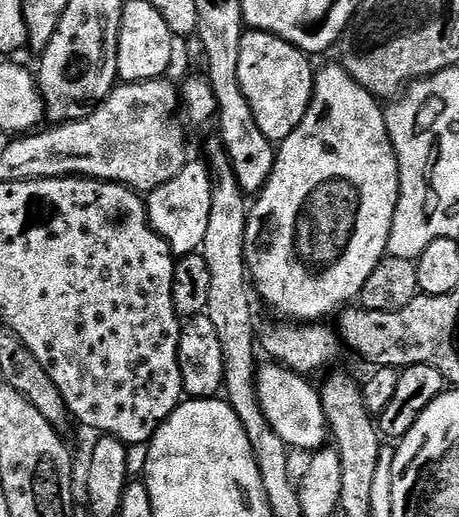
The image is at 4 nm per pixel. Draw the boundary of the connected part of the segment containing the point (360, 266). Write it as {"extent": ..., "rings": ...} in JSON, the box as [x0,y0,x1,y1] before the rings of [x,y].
{"extent":[245,65,399,321],"rings":[[[334,65],[325,67],[316,72],[313,81],[313,96],[309,102],[307,113],[303,121],[293,130],[287,138],[280,140],[277,151],[277,160],[273,163],[273,172],[268,172],[264,180],[264,187],[256,196],[257,204],[251,207],[246,221],[245,235],[245,265],[248,268],[248,278],[252,286],[257,286],[261,299],[273,311],[278,311],[289,321],[321,321],[324,315],[329,315],[333,310],[344,308],[358,298],[363,289],[364,282],[371,277],[371,273],[380,265],[389,250],[389,234],[395,217],[395,205],[399,197],[399,169],[397,157],[393,154],[393,143],[389,140],[387,125],[385,124],[385,111],[382,104],[364,91],[352,77],[345,72],[344,67]]]}

